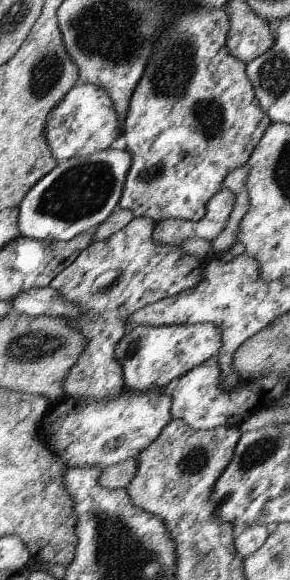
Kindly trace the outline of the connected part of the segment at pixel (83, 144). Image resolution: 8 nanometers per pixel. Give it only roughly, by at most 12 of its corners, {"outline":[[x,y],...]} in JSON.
{"outline":[[76,79],[43,127],[58,163],[121,136],[100,85]]}

